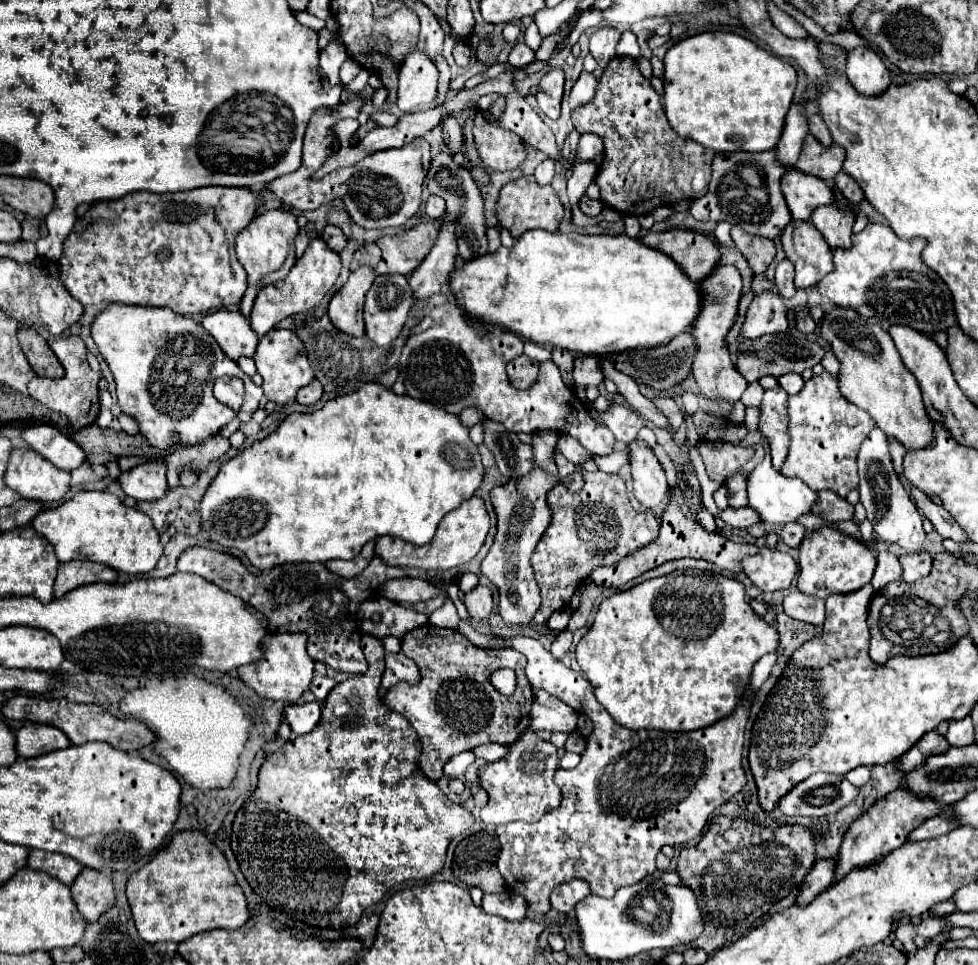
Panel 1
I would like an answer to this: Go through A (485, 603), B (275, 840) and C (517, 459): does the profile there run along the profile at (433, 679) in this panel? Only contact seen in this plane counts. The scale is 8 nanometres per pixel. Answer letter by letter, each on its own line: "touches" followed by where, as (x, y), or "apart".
A: apart
B: touches (417, 737)
C: apart

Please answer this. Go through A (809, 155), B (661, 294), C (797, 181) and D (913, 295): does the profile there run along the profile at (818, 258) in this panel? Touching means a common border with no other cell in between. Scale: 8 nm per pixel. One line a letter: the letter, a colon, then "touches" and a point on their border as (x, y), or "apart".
A: apart
B: apart
C: touches (801, 220)
D: touches (831, 271)

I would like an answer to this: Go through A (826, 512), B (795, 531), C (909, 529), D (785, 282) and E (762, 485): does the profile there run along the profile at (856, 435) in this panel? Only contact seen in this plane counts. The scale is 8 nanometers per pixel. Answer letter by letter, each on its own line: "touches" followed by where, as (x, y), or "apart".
A: touches (833, 492)
B: apart
C: touches (857, 455)
D: apart
E: touches (798, 478)

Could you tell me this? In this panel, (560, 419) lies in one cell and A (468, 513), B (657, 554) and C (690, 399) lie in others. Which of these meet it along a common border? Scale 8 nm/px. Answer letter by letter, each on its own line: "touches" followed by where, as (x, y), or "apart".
A: apart
B: apart
C: apart

